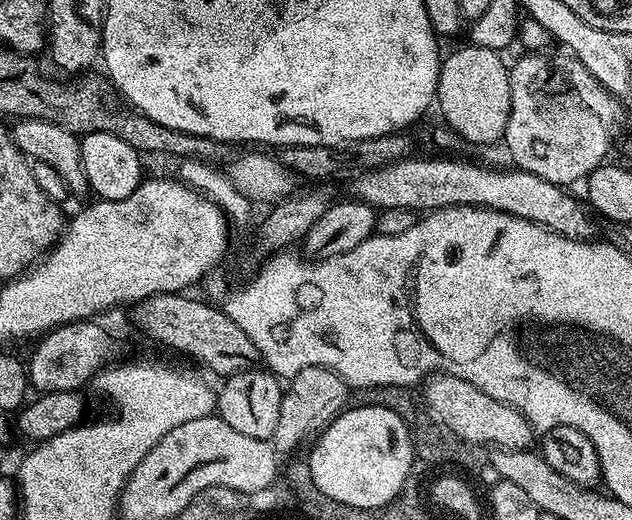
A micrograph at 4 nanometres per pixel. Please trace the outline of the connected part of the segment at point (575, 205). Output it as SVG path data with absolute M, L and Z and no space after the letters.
M405 158L397 160L395 164L386 164L382 168L364 170L355 177L351 195L369 204L372 208L405 208L417 214L436 212L439 208L492 208L495 212L505 212L532 224L541 224L560 236L571 240L591 241L596 232L597 221L593 213L583 203L580 204L571 196L567 187L546 182L546 178L538 178L538 174L511 170L503 172L500 168L482 168L478 164L470 164L464 160L412 160Z

